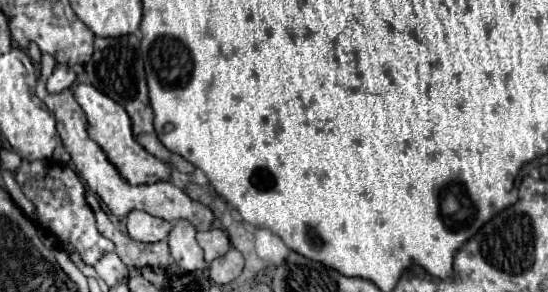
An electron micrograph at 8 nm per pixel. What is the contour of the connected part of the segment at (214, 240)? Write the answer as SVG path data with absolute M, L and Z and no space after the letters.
M211 229L211 231L205 231L205 233L197 233L197 243L205 251L205 261L207 263L211 263L213 259L217 259L217 257L221 257L229 251L229 239L227 239L225 231L221 231L221 229Z

